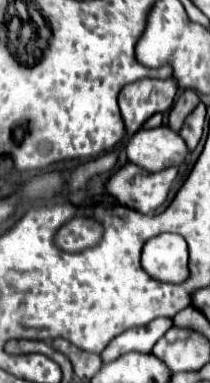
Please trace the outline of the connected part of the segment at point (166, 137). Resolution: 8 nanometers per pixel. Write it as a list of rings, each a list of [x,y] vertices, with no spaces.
[[[169,126],[141,128],[127,144],[129,162],[149,170],[159,172],[169,166],[183,164],[187,156],[187,146],[179,134]]]

